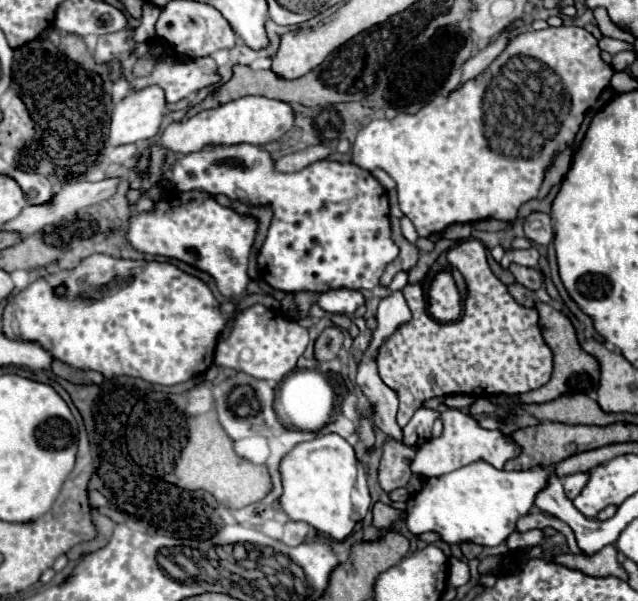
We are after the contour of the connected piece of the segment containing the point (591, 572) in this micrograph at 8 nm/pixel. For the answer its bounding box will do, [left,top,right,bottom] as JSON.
[553,546,621,578]

